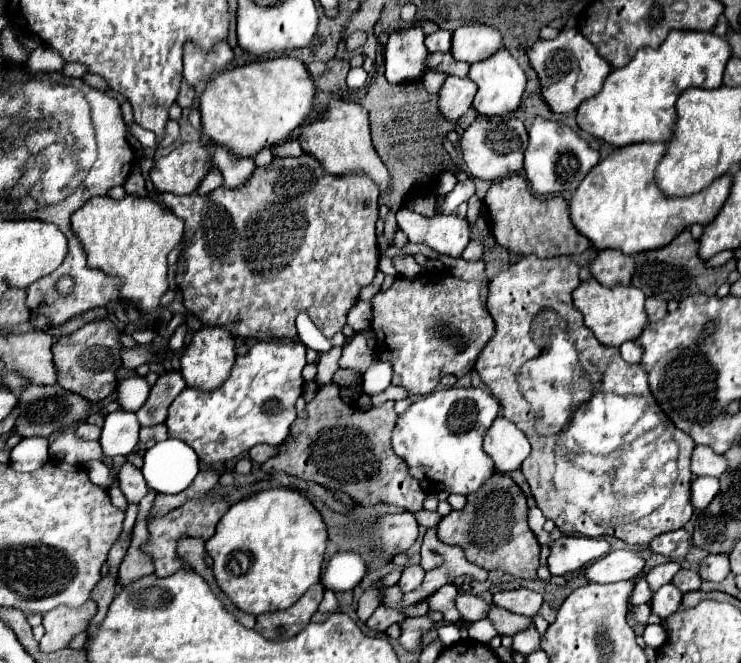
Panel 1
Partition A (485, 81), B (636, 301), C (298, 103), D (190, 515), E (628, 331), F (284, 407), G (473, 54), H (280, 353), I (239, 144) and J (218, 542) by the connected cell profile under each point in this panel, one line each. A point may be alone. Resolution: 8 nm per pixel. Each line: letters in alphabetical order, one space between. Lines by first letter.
A
B E
C I
D
F H
G
J

